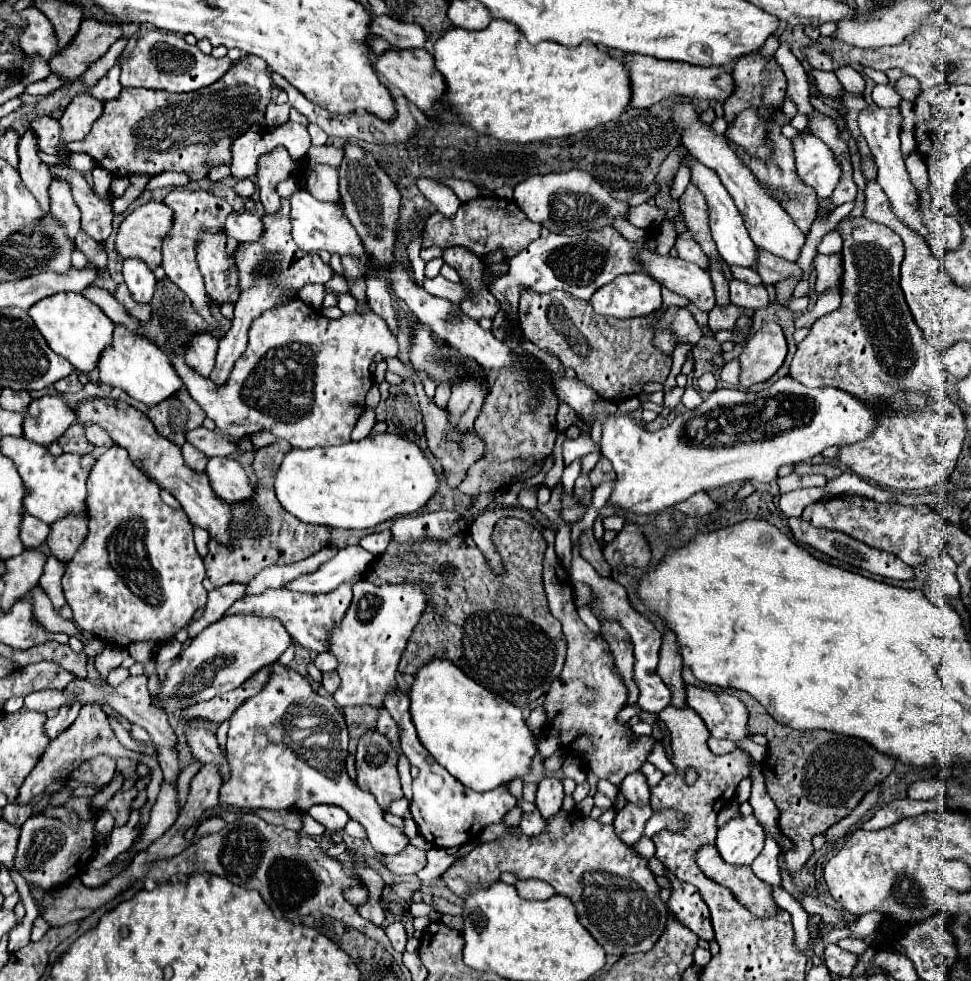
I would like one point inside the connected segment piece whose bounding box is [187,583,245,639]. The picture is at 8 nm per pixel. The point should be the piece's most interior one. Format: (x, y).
(220, 599)

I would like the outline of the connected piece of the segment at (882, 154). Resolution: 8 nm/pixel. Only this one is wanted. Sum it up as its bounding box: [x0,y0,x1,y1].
[859,107,949,263]

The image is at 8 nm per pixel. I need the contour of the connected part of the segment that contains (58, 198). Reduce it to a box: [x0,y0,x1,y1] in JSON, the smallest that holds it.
[49,179,79,241]

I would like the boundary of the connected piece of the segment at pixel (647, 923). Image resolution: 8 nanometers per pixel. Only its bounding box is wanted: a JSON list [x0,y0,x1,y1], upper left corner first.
[443,811,669,955]

